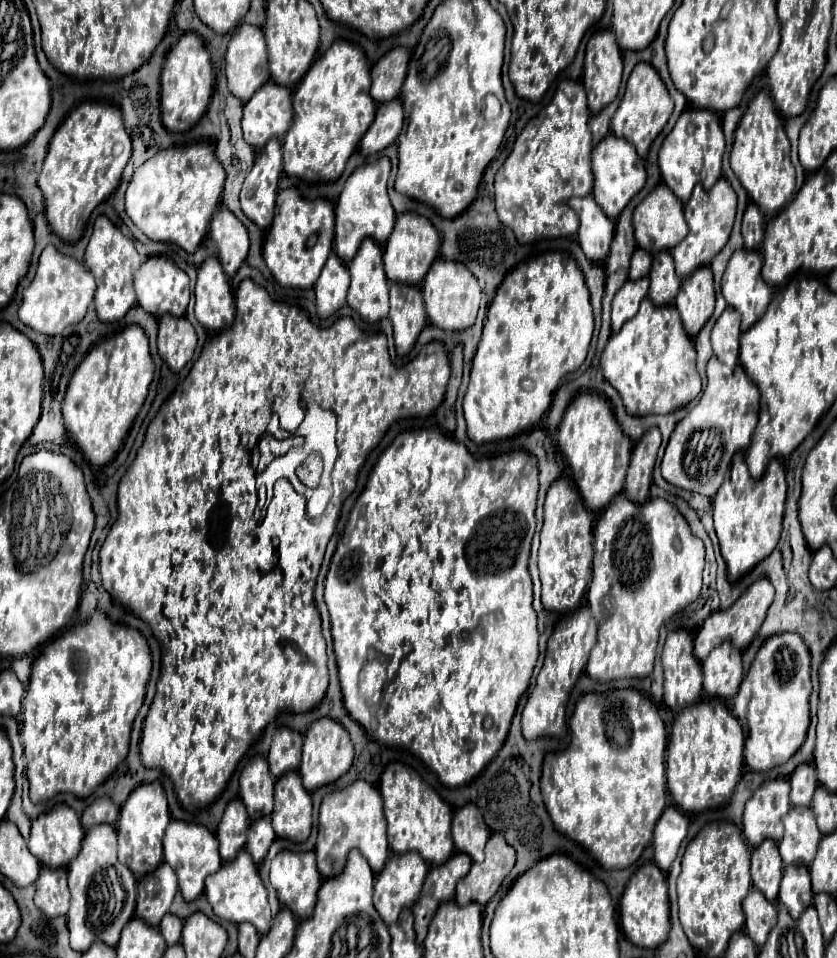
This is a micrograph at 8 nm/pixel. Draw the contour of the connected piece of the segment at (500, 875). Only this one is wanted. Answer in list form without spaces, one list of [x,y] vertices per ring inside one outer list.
[[[493,833],[485,847],[485,861],[473,863],[471,871],[457,883],[455,901],[457,903],[469,903],[477,901],[479,905],[485,905],[493,893],[499,889],[505,875],[515,865],[515,849],[503,839],[501,833]]]

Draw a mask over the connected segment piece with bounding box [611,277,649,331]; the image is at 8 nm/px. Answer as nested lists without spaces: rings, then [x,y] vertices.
[[[637,279],[637,281],[627,281],[613,297],[613,309],[611,309],[611,319],[613,319],[613,331],[619,331],[621,325],[629,319],[635,317],[639,303],[647,297],[649,289],[649,279]]]

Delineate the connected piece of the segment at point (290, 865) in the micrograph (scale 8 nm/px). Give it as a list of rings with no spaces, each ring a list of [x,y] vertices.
[[[279,851],[271,861],[269,881],[277,891],[277,899],[299,919],[311,915],[321,885],[313,851]]]

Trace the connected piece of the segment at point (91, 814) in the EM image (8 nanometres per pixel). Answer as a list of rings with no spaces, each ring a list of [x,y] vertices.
[[[109,797],[95,799],[81,815],[81,823],[83,823],[85,831],[89,831],[91,827],[95,827],[99,823],[115,825],[117,819],[119,819],[119,807]]]

